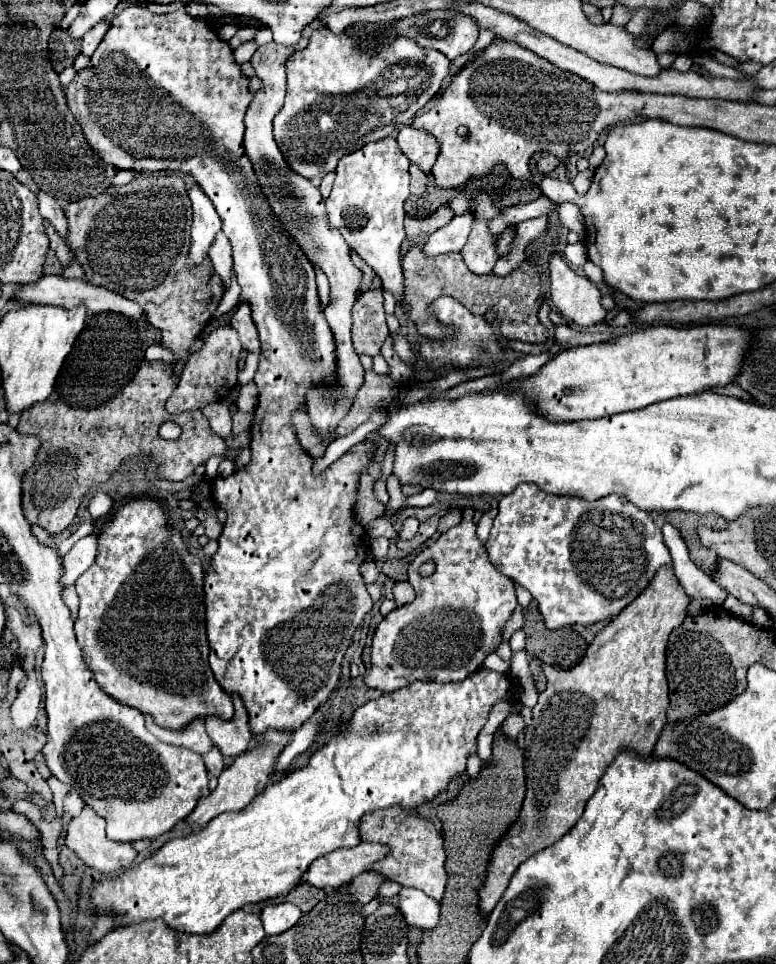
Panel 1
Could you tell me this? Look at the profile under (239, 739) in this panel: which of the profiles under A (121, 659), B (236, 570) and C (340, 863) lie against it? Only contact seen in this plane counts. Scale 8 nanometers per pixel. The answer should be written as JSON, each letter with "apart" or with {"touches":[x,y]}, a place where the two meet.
{"A":{"touches":[222,717]},"B":{"touches":[246,711]},"C":"apart"}

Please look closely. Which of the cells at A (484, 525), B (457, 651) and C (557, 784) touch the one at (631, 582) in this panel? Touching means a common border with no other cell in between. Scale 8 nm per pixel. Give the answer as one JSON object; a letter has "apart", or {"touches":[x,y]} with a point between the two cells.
{"A":{"touches":[492,524]},"B":{"touches":[496,568]},"C":{"touches":[640,592]}}

